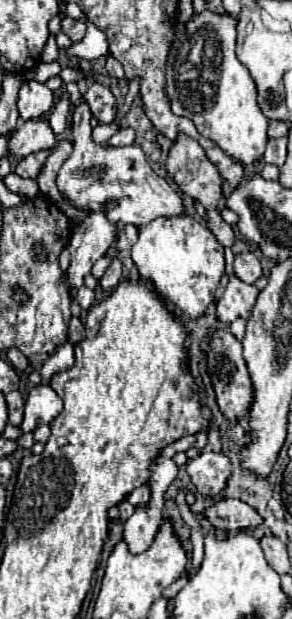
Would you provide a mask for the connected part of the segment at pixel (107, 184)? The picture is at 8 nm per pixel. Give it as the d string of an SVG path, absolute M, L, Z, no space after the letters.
M82 97L82 99L80 99L80 105L76 105L76 107L74 107L74 111L72 111L72 125L74 125L74 151L72 151L72 155L64 161L64 165L62 165L62 169L58 171L58 177L56 177L56 185L58 185L60 193L62 193L62 195L66 195L66 197L68 197L68 199L76 205L76 207L84 207L84 209L88 209L88 211L96 211L96 209L100 209L106 201L118 201L118 205L116 205L112 211L108 211L108 219L110 219L112 223L124 223L124 225L146 227L148 223L152 223L152 221L154 221L154 219L158 219L158 217L178 217L178 215L186 215L186 209L184 209L184 203L182 203L182 197L178 195L178 191L174 191L174 189L172 189L172 185L168 185L162 177L158 177L158 175L150 169L150 165L148 165L148 161L146 161L146 157L144 157L144 153L142 153L142 149L140 149L138 145L128 145L128 147L102 147L102 145L96 145L96 143L92 141L90 117L92 117L90 107L88 107L86 99Z

